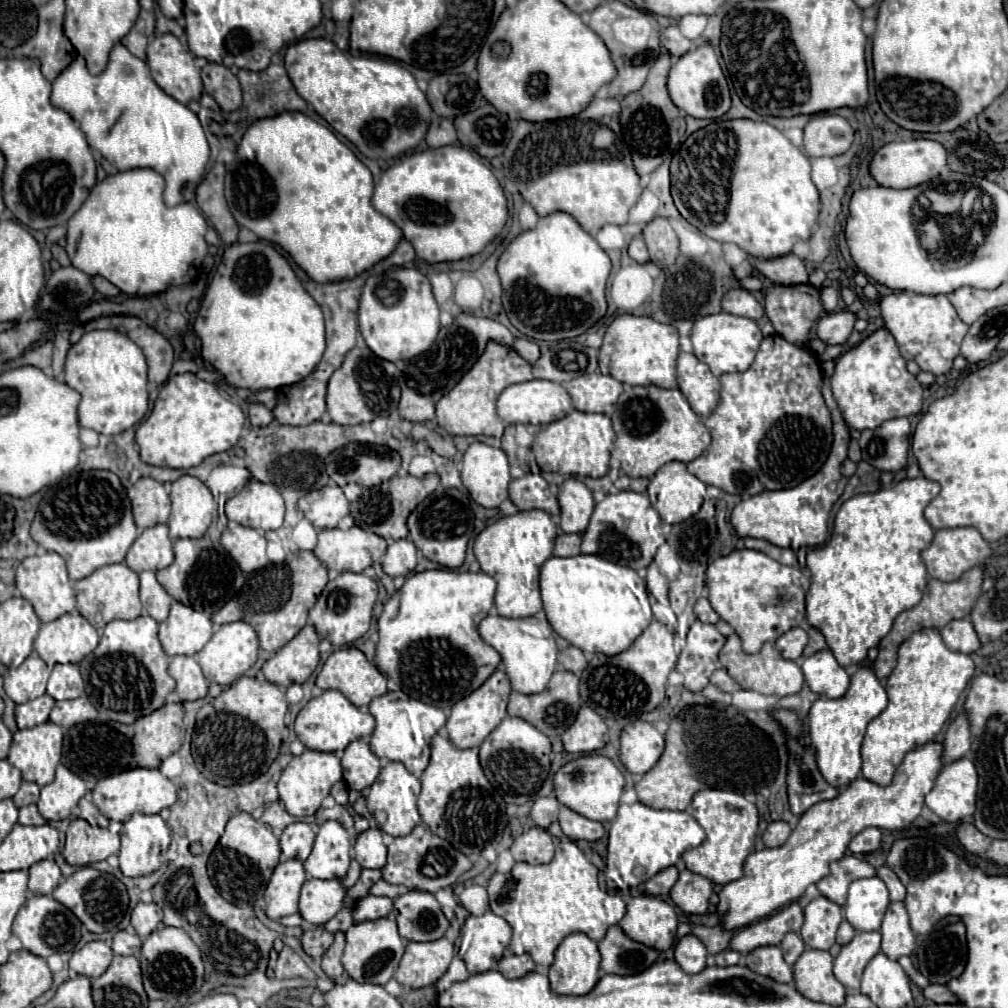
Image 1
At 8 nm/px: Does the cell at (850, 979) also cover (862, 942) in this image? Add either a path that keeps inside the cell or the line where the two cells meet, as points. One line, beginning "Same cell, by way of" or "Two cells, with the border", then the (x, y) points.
Same cell, by way of (848, 977)

